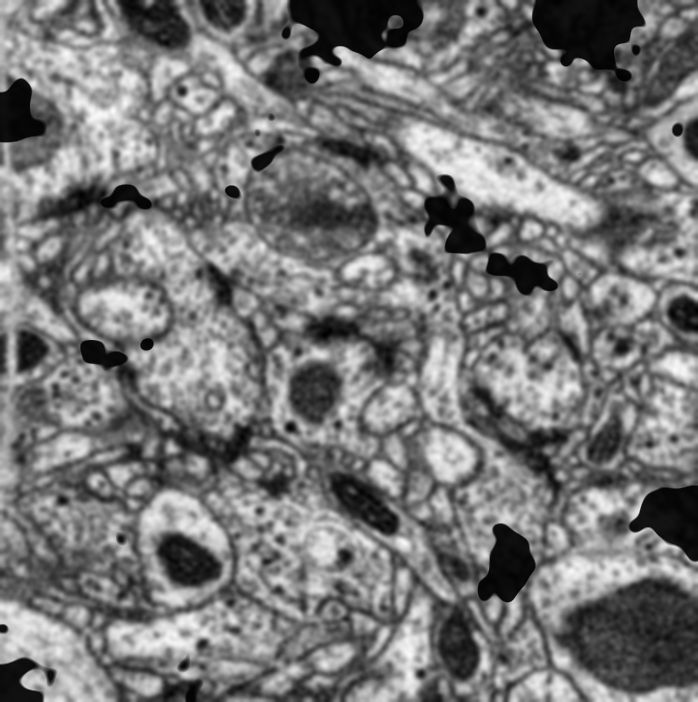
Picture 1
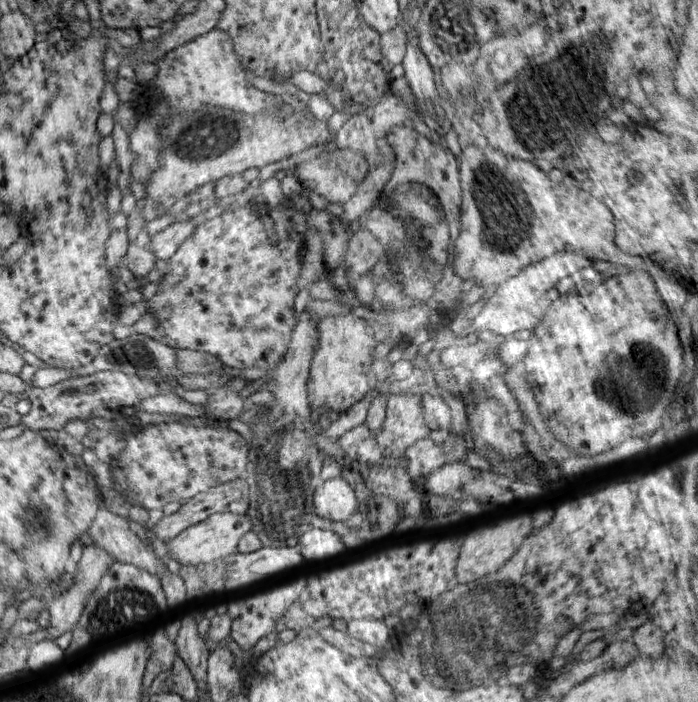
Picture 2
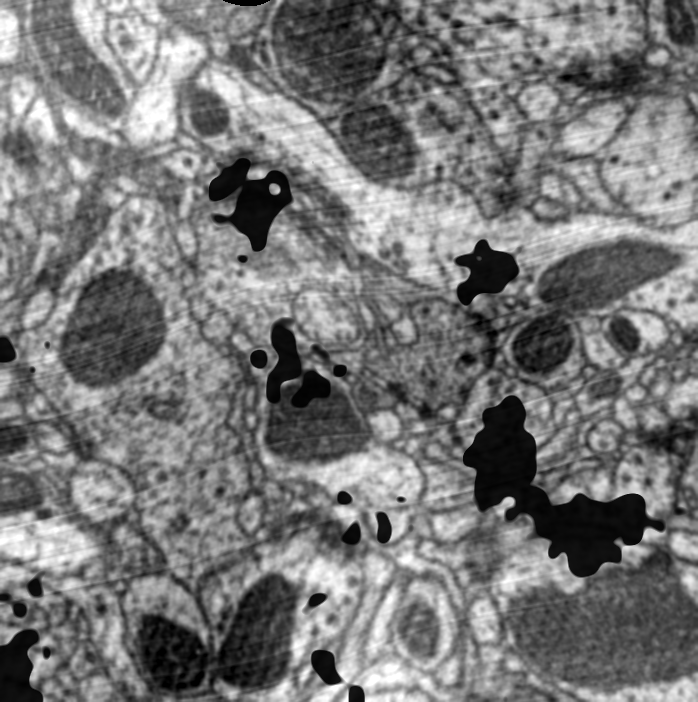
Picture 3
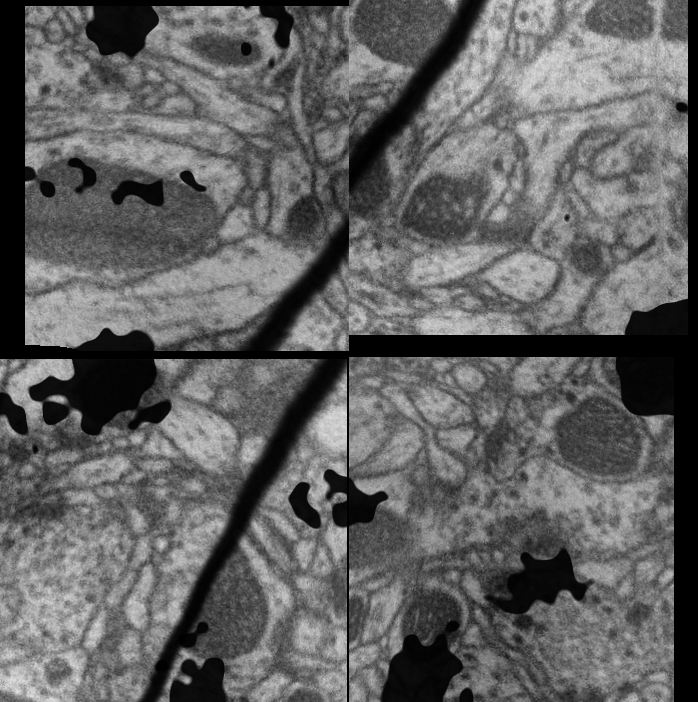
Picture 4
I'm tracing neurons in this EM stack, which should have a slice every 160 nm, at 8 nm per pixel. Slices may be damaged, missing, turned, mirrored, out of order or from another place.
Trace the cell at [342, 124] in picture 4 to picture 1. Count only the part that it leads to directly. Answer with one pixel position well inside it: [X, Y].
[384, 476]

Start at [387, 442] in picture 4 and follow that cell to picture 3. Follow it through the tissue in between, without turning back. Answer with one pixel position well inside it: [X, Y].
[585, 172]

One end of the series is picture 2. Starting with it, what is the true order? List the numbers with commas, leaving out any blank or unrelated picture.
2, 1, 3, 4

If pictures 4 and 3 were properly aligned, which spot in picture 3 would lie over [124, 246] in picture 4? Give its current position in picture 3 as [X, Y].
[577, 653]

